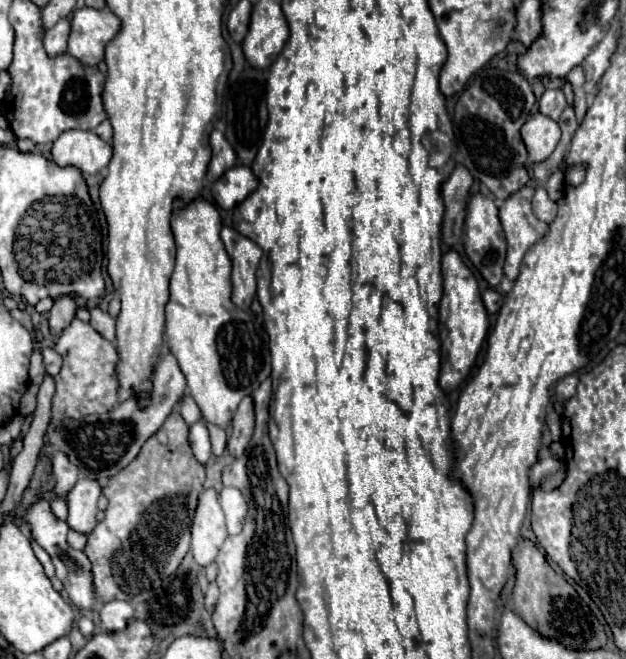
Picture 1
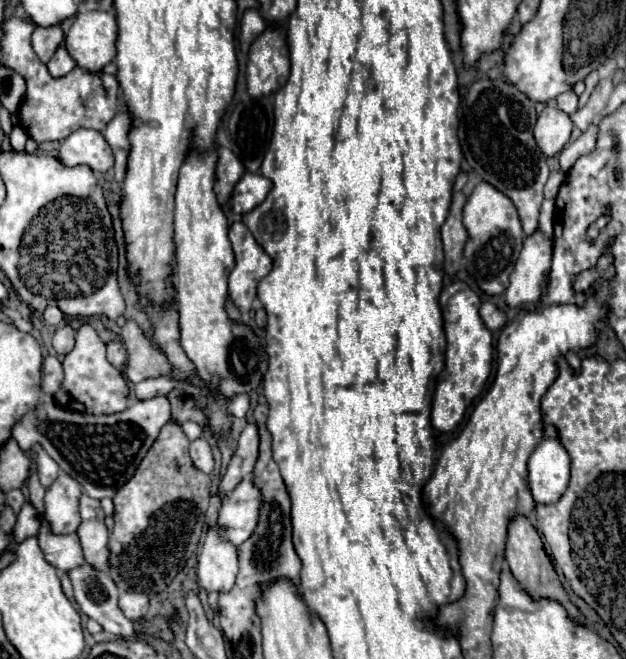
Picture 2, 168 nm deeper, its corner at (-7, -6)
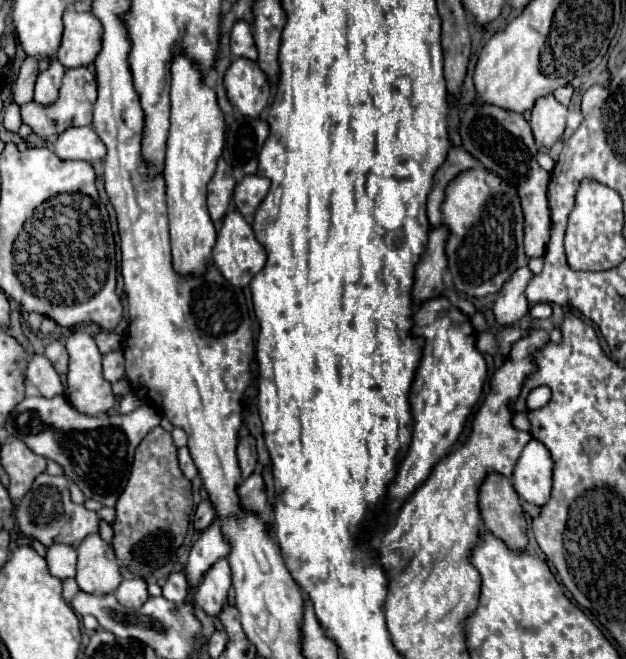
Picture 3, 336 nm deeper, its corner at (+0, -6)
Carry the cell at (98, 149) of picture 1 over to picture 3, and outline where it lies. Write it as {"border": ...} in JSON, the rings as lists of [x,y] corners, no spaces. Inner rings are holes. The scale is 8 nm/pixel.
{"border":[[[67,128],[55,142],[55,154],[61,160],[85,160],[95,164],[105,158],[107,148],[93,128]]]}

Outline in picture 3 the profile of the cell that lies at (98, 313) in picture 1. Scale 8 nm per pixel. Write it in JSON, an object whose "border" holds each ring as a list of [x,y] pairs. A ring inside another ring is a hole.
{"border":[[[121,350],[107,352],[103,356],[103,376],[109,382],[117,382],[125,374],[125,358]]]}

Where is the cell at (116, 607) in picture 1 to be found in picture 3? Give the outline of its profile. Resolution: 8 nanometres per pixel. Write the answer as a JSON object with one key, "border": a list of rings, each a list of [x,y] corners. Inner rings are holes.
{"border":[[[143,578],[123,580],[113,594],[115,594],[117,602],[125,608],[141,608],[141,604],[145,604],[145,600],[149,598],[147,584]]]}

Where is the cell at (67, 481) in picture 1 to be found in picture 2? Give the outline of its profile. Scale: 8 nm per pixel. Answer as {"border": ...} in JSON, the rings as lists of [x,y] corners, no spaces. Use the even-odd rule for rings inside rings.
{"border":[[[66,472],[52,482],[44,496],[44,520],[50,524],[52,534],[72,534],[78,530],[82,518],[78,514],[78,498],[82,494],[80,484]]]}

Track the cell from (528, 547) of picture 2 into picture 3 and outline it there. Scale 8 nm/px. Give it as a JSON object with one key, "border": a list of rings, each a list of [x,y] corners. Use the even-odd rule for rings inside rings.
{"border":[[[489,474],[481,484],[483,528],[507,544],[513,552],[527,550],[527,520],[519,504],[519,494],[501,474]]]}

